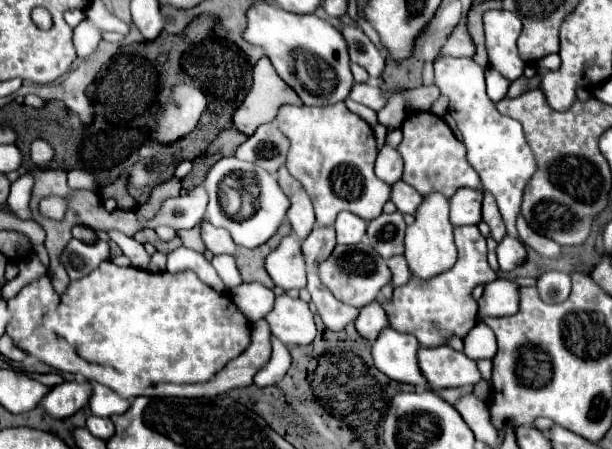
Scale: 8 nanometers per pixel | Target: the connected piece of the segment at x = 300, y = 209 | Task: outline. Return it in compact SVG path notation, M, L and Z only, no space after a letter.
M284 165L278 169L278 183L292 201L292 207L288 209L288 221L292 225L292 231L298 235L298 239L308 237L308 233L314 227L314 209L310 197L306 195L304 187L288 173Z

